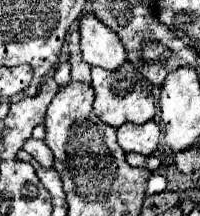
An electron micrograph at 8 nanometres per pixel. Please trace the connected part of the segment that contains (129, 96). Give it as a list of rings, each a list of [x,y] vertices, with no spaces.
[[[126,61],[116,71],[92,67],[92,87],[96,93],[94,113],[100,117],[100,121],[108,123],[114,129],[118,129],[124,123],[142,125],[156,115],[156,97],[160,95],[160,89],[152,87],[130,61]]]

